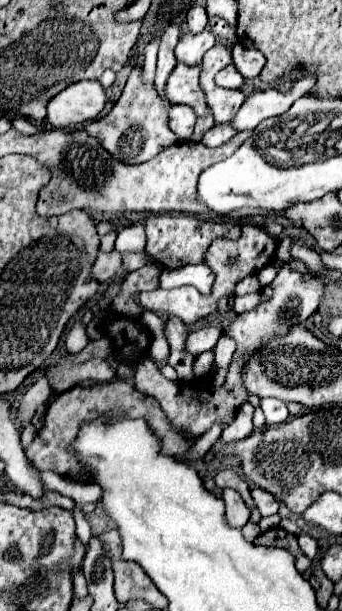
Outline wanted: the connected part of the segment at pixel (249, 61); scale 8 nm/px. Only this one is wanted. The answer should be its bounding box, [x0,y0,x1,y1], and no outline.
[232,44,266,78]

